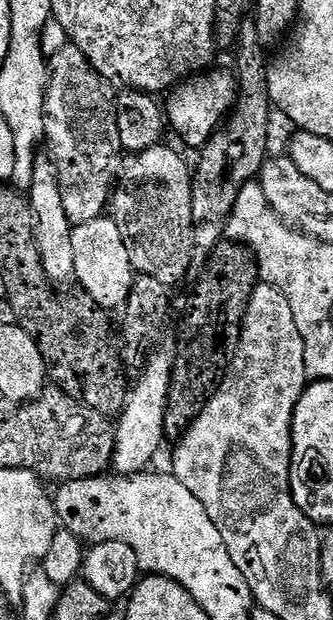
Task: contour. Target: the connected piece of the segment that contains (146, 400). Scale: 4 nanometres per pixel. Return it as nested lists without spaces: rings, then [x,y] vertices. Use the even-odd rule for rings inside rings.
[[[160,348],[156,350],[154,353],[152,353],[144,366],[144,369],[142,373],[135,379],[137,380],[135,386],[133,383],[132,389],[127,393],[127,400],[126,400],[126,405],[122,409],[117,424],[115,425],[115,435],[114,435],[114,454],[113,458],[111,460],[111,467],[113,468],[113,471],[117,475],[134,475],[138,472],[143,472],[145,471],[149,466],[150,462],[153,460],[154,456],[157,454],[158,450],[162,446],[162,442],[166,440],[166,435],[165,435],[165,430],[166,427],[164,426],[164,414],[166,413],[166,408],[167,408],[167,400],[168,400],[168,394],[170,393],[171,390],[171,370],[172,366],[174,365],[174,353],[171,349],[166,350],[166,348]]]

